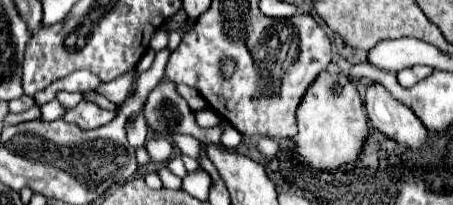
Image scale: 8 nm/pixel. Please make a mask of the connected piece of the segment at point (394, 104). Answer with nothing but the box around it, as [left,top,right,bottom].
[365,83,427,147]

